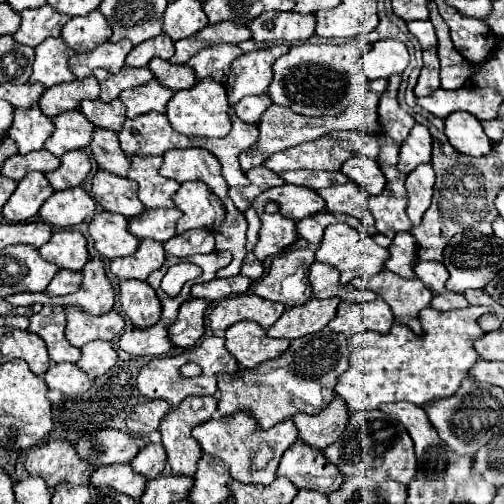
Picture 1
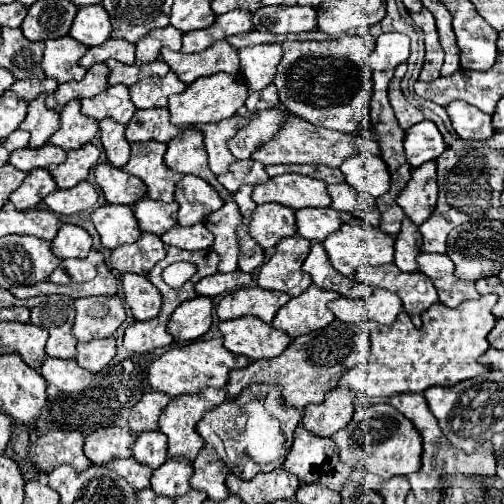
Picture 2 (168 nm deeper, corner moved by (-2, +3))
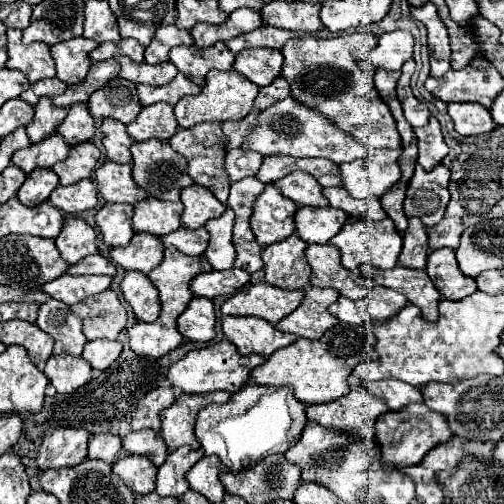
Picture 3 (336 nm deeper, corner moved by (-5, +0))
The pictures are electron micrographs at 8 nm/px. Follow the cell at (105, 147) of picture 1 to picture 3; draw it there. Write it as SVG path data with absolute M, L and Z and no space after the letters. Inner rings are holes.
M103 119L101 131L103 131L103 147L107 151L107 157L115 163L129 163L131 161L129 147L133 143L133 137L129 137L125 125L121 125L121 121Z

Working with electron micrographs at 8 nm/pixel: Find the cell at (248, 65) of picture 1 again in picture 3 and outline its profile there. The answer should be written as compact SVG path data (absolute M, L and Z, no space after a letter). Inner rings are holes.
M243 49L235 55L233 69L259 87L267 87L281 75L283 55L279 49Z

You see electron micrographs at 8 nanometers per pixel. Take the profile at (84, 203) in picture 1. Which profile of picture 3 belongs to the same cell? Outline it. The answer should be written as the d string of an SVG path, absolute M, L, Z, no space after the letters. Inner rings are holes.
M83 179L79 183L67 185L67 187L57 187L51 195L49 201L63 213L79 213L93 209L97 205L97 191L91 183L91 179Z

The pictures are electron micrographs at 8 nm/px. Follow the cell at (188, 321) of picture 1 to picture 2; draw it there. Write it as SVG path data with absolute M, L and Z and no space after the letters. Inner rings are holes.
M196 296L182 302L170 322L168 332L176 342L192 342L202 338L212 324L212 300L206 296Z

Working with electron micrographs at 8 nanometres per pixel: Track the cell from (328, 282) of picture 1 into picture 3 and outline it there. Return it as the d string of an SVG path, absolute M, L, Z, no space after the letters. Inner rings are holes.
M307 245L307 263L311 265L311 285L313 287L333 287L347 299L363 299L373 281L361 277L359 271L349 271L341 265L341 251L333 245Z

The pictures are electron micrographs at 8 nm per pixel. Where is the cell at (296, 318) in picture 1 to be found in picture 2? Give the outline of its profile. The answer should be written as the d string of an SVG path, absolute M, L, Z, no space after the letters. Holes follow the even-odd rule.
M312 284L306 292L296 298L290 298L290 302L278 310L276 318L272 320L272 326L276 330L286 332L290 338L324 328L334 320L328 302L336 300L338 296L340 294L322 290Z

